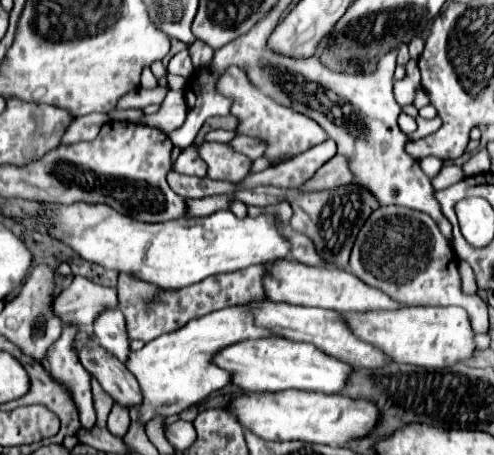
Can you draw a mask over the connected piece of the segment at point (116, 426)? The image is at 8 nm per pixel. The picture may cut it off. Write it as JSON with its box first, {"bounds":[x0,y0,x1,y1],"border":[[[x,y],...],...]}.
{"bounds":[107,404,129,436],"border":[[[115,404],[113,410],[111,410],[111,414],[109,414],[107,428],[115,436],[123,436],[127,432],[127,428],[129,428],[129,412],[125,408],[121,408],[121,406]]]}

